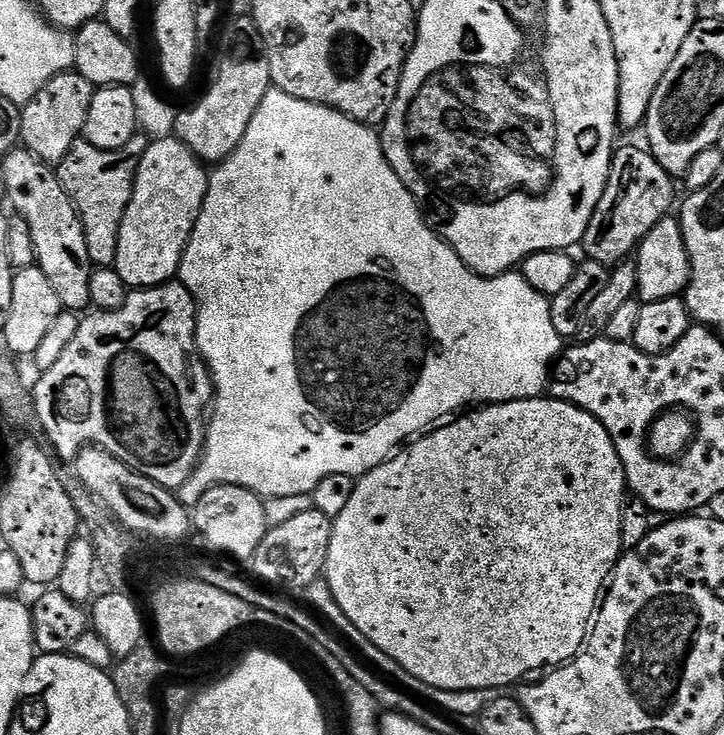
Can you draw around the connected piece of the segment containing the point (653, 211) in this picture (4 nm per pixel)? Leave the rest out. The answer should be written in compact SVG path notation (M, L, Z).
M620 146L615 149L606 190L594 210L594 218L590 218L590 226L582 241L583 255L589 260L609 266L627 261L640 247L640 242L646 238L646 234L650 234L650 230L654 230L654 226L658 226L658 222L673 211L672 199L676 196L676 188L672 185L675 184L673 177L668 175L668 171L657 162L651 152L640 148Z

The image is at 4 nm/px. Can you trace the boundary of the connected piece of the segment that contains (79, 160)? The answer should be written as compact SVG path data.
M138 134L118 150L98 150L98 146L90 146L90 142L81 138L58 165L60 182L82 218L82 230L86 230L86 250L90 253L93 269L115 265L122 218L126 218L126 206L130 206L130 198L134 194L136 171L149 143L148 136Z

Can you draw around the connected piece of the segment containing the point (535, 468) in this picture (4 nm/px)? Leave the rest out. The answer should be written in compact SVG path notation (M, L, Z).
M551 398L489 404L464 415L456 418L461 420L448 422L453 424L440 426L445 428L437 427L421 435L378 465L373 472L356 480L356 489L346 510L333 519L330 550L326 554L322 573L322 578L334 594L334 601L342 608L342 614L346 614L378 650L404 668L409 677L440 691L516 686L528 678L523 676L531 672L555 670L575 660L585 647L602 593L622 555L620 539L626 481L618 450L603 422L586 410L567 404L565 400Z

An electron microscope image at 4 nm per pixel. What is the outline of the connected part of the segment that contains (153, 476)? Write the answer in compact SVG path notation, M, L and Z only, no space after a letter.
M179 282L160 284L157 288L138 288L129 291L126 302L118 310L113 312L93 311L92 316L85 315L78 326L78 334L74 334L74 342L66 346L62 358L50 366L39 377L36 388L34 384L34 399L36 402L36 419L39 427L44 427L48 440L52 443L51 451L57 457L61 456L62 461L72 462L80 455L81 448L95 446L109 452L114 458L121 460L127 468L134 469L138 474L150 478L158 486L169 490L178 490L192 476L192 471L200 462L200 455L204 452L204 434L206 431L206 409L214 399L212 386L212 375L200 357L196 349L196 299L191 296L184 285Z

